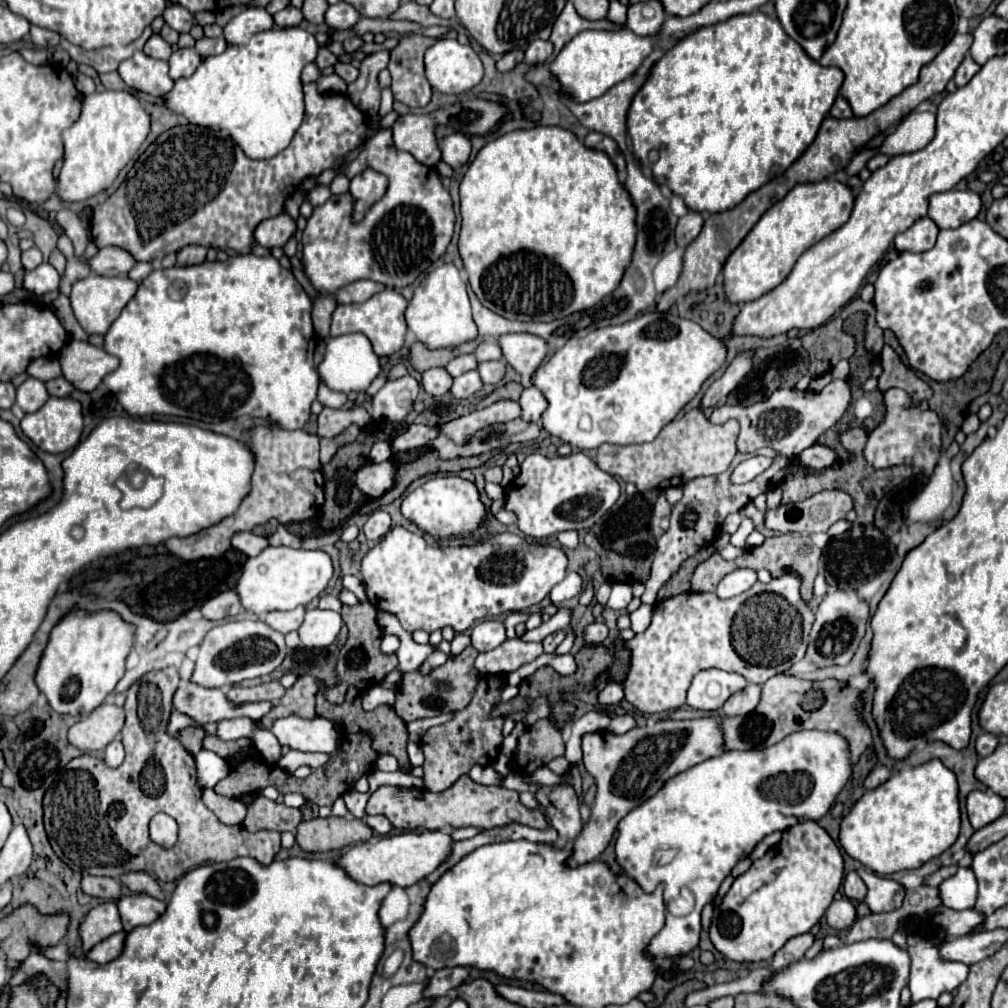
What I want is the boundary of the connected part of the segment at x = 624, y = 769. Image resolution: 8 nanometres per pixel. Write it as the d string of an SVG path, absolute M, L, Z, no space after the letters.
M696 718L696 720L658 720L642 728L618 736L612 732L594 732L582 738L584 766L596 780L596 798L592 802L592 816L584 824L582 834L572 842L570 866L596 860L610 840L614 838L618 822L650 796L654 796L668 778L700 764L706 758L718 756L726 750L722 740L722 718Z

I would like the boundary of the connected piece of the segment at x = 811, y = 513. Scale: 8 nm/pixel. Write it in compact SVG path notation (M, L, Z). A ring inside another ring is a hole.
M824 490L794 504L780 504L764 512L764 524L774 532L826 532L834 522L852 510L852 498L846 492Z

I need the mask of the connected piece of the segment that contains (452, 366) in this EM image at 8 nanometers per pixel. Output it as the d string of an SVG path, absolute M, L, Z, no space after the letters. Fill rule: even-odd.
M462 354L462 356L454 358L454 360L446 366L446 370L450 372L450 376L456 378L456 376L460 376L460 374L464 374L464 372L478 370L478 360L476 360L474 354Z

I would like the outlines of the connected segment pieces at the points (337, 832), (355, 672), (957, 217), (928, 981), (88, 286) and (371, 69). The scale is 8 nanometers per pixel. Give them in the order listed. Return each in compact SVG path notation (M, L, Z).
M312 818L302 820L296 828L296 844L306 852L340 850L358 842L366 842L372 836L372 828L364 820L356 818Z
M360 602L356 606L344 606L340 614L342 614L342 622L348 626L348 640L346 640L344 648L340 650L338 668L336 668L342 684L326 690L328 700L334 702L334 704L342 704L344 702L344 694L346 694L346 688L350 684L356 686L360 692L364 692L364 690L380 684L384 680L384 676L398 666L396 654L394 656L384 656L380 652L382 632L380 632L380 628L376 624L376 608L370 602Z
M948 190L928 198L928 216L938 228L958 228L978 216L980 196L972 190Z
M918 942L910 946L912 970L910 970L910 992L912 1002L926 998L936 1000L942 992L958 988L968 974L968 966L962 962L942 962L938 958L938 946L932 942Z
M92 274L84 280L78 280L72 286L72 294L70 294L74 316L78 318L80 326L88 334L104 334L110 328L110 322L114 322L114 318L118 318L118 314L122 312L122 306L126 306L126 302L136 294L136 288L138 288L138 284L134 280L130 280L128 276L106 278L106 276Z
M388 50L370 54L368 58L362 60L358 78L352 84L348 84L348 92L346 92L348 98L354 102L354 106L360 112L370 114L370 118L374 114L378 114L378 108L380 108L378 74L380 74L380 70L384 70L388 66L388 60L390 60Z

